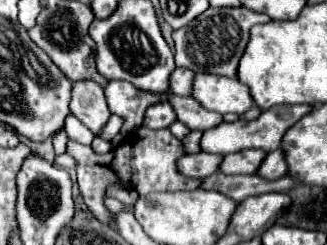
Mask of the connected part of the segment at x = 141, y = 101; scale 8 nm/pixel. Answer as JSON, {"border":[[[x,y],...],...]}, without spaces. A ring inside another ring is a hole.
{"border":[[[113,80],[105,86],[105,98],[109,104],[109,110],[113,114],[119,114],[125,118],[125,124],[121,128],[123,136],[129,136],[133,130],[141,126],[141,118],[145,110],[153,102],[161,102],[169,98],[169,92],[165,94],[149,94],[143,90],[137,90],[131,82],[121,82]]]}

